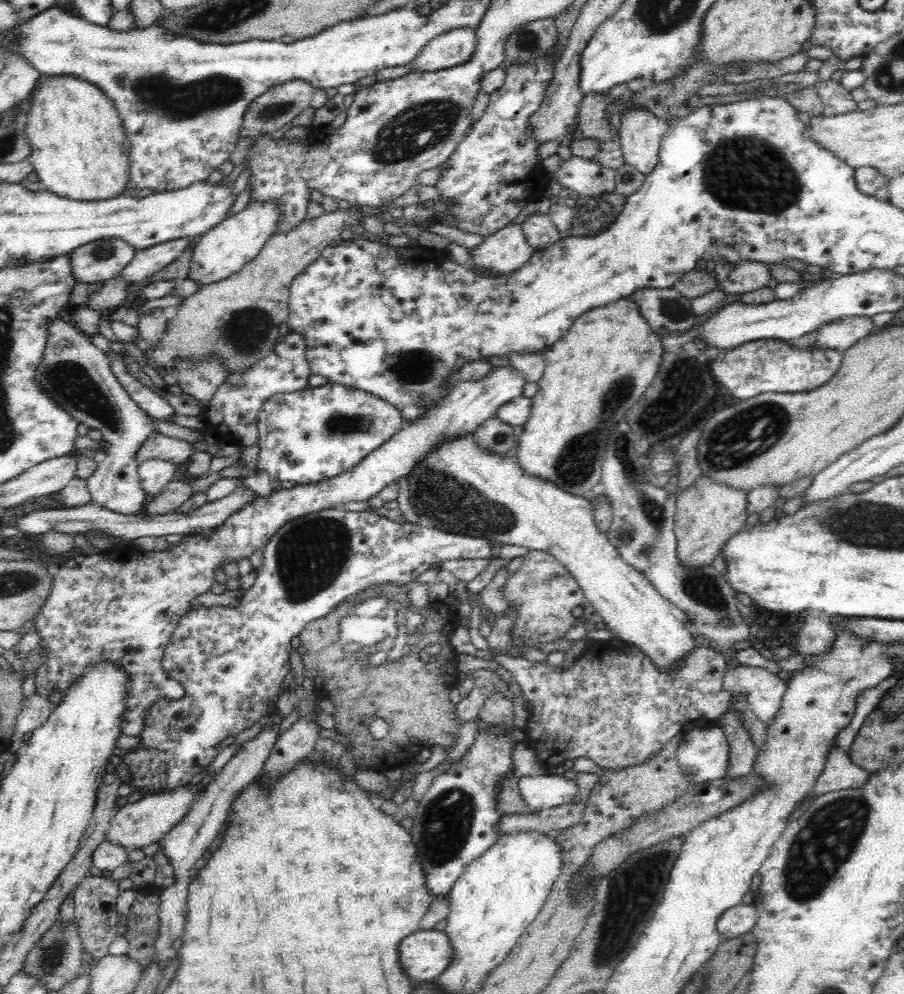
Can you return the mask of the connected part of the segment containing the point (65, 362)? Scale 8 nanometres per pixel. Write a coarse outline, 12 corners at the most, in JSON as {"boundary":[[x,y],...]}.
{"boundary":[[48,318],[35,380],[110,450],[92,502],[141,514],[136,450],[155,430],[110,358]]}

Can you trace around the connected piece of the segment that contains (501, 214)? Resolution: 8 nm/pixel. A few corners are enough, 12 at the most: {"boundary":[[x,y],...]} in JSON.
{"boundary":[[552,61],[512,65],[436,187],[485,237],[550,180],[528,116]]}

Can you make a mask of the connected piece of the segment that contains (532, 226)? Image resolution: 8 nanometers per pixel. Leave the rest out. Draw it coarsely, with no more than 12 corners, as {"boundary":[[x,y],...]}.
{"boundary":[[545,213],[526,217],[520,229],[535,250],[561,239]]}

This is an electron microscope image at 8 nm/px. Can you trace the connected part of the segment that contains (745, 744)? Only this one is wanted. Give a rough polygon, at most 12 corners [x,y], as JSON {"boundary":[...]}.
{"boundary":[[732,707],[721,716],[728,743],[724,779],[753,772],[756,747]]}

